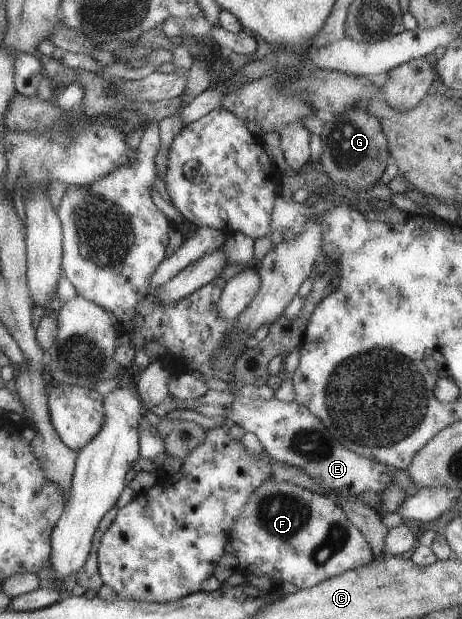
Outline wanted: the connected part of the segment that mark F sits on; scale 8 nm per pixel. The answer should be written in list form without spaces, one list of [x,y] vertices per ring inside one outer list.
[[[267,479],[261,483],[257,488],[251,492],[247,502],[243,505],[241,512],[235,519],[233,525],[231,525],[229,532],[229,542],[235,550],[237,571],[240,572],[245,578],[249,574],[254,574],[255,576],[264,575],[269,579],[273,580],[276,585],[280,586],[282,582],[291,582],[293,586],[297,586],[299,589],[306,589],[318,582],[327,580],[332,576],[338,575],[339,573],[345,572],[349,569],[354,569],[368,562],[371,562],[374,558],[374,554],[367,544],[367,541],[363,538],[363,535],[357,528],[355,528],[346,517],[346,514],[341,510],[341,507],[334,502],[333,499],[329,498],[327,495],[321,495],[319,493],[313,493],[304,489],[303,487],[298,487],[296,484],[290,483],[289,481],[273,481]]]

